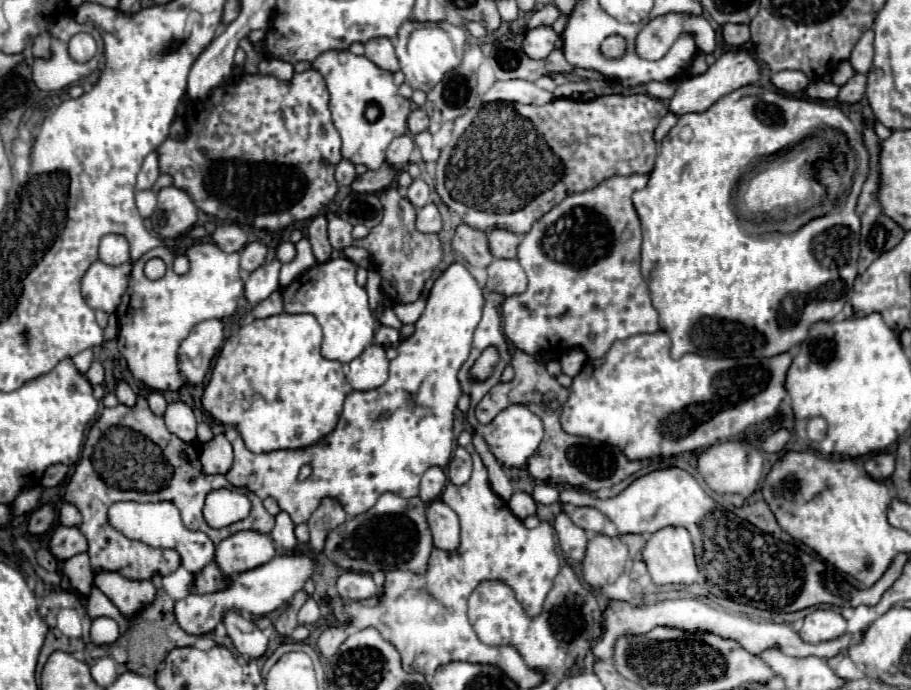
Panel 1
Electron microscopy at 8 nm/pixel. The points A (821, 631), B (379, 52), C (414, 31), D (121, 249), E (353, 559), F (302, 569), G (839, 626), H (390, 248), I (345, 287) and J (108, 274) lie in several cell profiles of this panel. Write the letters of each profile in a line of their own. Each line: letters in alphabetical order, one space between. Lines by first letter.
A G
B
C
D
E
F
H
I
J

